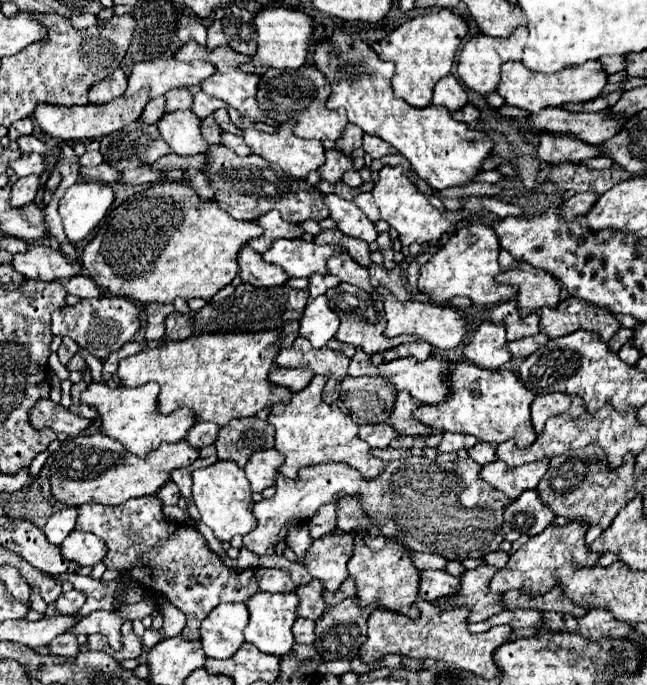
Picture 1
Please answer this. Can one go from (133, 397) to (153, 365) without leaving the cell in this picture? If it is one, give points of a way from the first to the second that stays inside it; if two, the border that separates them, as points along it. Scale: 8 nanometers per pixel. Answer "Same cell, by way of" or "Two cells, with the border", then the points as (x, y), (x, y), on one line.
Two cells, with the border (120, 384), (127, 387), (138, 387), (151, 381), (157, 382), (160, 387), (157, 411), (165, 415), (170, 414)

